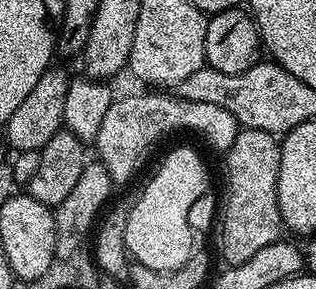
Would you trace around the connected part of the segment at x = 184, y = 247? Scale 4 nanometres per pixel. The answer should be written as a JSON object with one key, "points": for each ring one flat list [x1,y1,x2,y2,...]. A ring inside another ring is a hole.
{"points":[[182,145,162,161,154,178,137,194,127,219,126,251,137,264,161,273,175,273,196,251,190,230,190,212,206,193,210,177,206,165,194,149]]}

